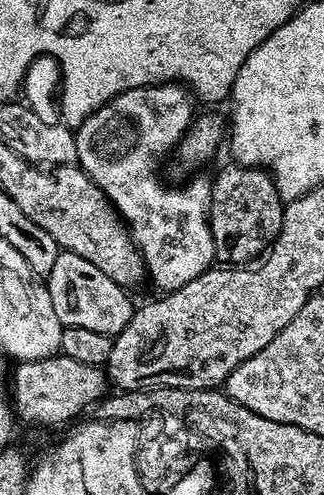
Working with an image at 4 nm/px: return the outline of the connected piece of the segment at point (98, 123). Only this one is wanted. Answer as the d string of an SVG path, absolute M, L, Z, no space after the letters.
M181 84L145 85L116 95L73 130L78 168L94 180L122 218L158 291L184 287L216 261L210 230L211 182L194 175L187 185L169 189L157 177L157 157L171 152L195 119L190 101L191 94Z

